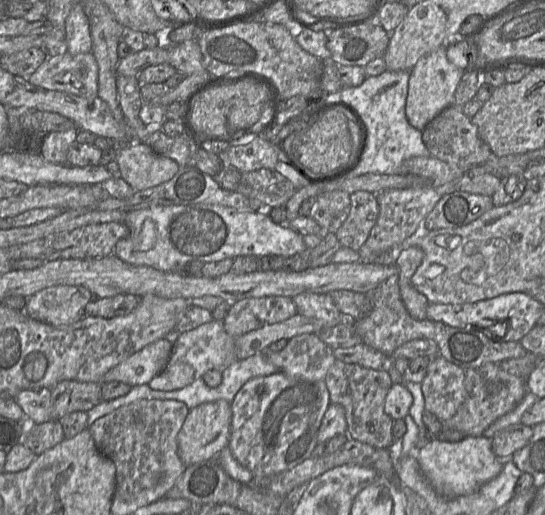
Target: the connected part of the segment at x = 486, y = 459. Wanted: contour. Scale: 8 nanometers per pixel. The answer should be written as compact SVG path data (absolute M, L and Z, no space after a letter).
M484 435L464 437L458 442L432 439L419 451L418 463L434 490L447 499L473 493L481 485L497 477L503 469L503 460L493 452L492 439Z

